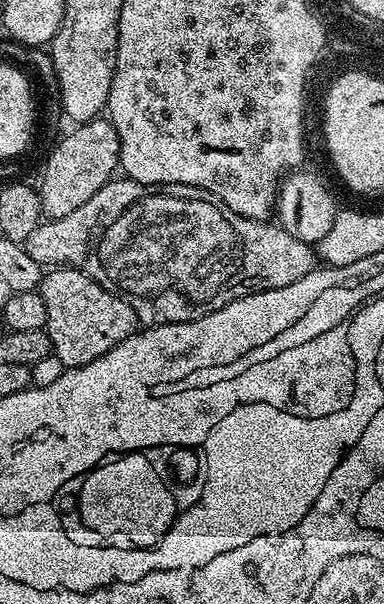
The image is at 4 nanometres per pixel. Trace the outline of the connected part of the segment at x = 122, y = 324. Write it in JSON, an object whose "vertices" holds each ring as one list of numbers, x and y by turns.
{"vertices":[[48,269,37,289,41,300,45,300,45,329,54,361,59,361,60,367,84,366,105,356,105,352,117,348,117,344,136,333,140,325,138,316,124,298,79,270]]}

